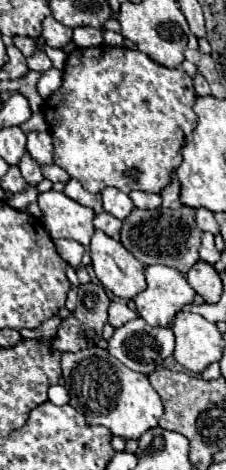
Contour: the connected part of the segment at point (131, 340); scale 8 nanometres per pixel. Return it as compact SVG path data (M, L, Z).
M135 318L115 330L107 352L127 368L151 374L167 356L171 356L173 346L175 338L171 328L153 328L145 320Z

